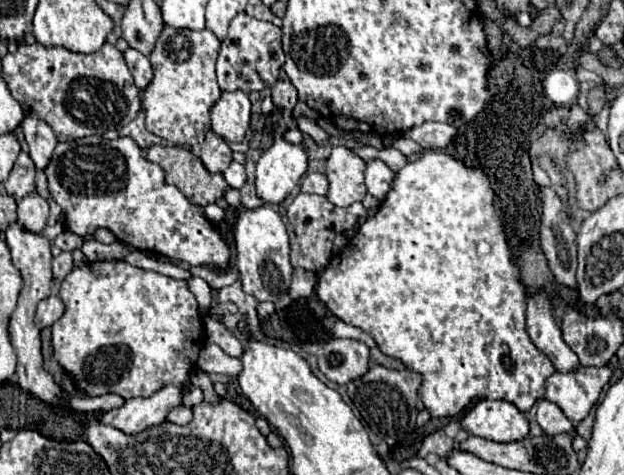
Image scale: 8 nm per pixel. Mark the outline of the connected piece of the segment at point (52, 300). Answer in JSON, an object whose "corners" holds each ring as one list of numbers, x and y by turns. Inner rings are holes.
{"corners":[[51,295,51,297,47,297,47,299,43,299,43,301,39,303,37,315,35,315,35,325,37,325,39,329,51,327,51,325,63,315,63,311,65,311,63,301,61,301,57,295]]}

